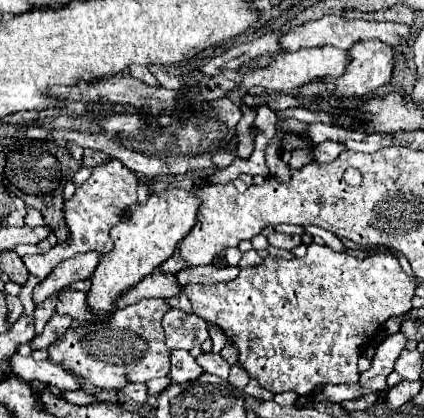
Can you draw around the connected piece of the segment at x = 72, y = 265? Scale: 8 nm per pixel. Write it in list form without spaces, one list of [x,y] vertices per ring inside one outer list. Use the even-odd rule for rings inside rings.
[[[88,251],[88,253],[80,253],[80,255],[74,255],[66,261],[62,261],[32,293],[34,297],[34,303],[38,305],[40,301],[44,301],[46,297],[50,297],[54,291],[60,291],[64,289],[66,285],[74,283],[74,281],[82,281],[86,277],[90,277],[94,273],[94,269],[98,267],[100,263],[100,253],[96,251]]]

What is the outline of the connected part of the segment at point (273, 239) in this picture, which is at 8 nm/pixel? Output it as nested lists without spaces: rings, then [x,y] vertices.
[[[274,233],[274,235],[268,235],[268,243],[274,245],[274,247],[282,247],[282,249],[296,249],[302,241],[300,241],[300,235],[284,235],[284,233]]]

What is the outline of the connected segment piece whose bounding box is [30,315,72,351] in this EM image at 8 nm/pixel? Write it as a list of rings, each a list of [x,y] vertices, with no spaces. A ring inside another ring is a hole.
[[[54,315],[54,317],[46,323],[44,331],[30,341],[32,351],[36,351],[36,349],[46,349],[46,347],[48,347],[50,343],[54,343],[70,325],[72,325],[72,319],[70,319],[70,317],[66,317],[66,315]]]

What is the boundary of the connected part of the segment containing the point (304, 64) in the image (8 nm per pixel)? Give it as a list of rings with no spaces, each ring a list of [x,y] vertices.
[[[320,47],[320,49],[300,49],[300,51],[292,51],[292,53],[284,53],[284,55],[276,55],[274,61],[266,67],[258,67],[258,69],[246,69],[242,70],[242,83],[238,83],[238,87],[242,85],[244,89],[250,89],[254,85],[258,87],[264,87],[266,91],[276,91],[276,93],[290,93],[292,89],[300,87],[300,85],[306,85],[318,77],[340,77],[344,75],[344,67],[348,63],[348,51],[340,51],[336,47]]]

